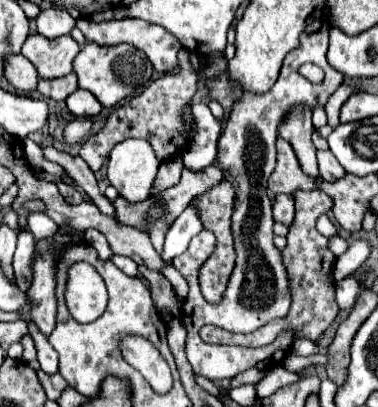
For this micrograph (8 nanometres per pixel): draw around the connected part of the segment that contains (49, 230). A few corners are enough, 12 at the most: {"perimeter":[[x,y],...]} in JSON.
{"perimeter":[[28,214],[28,230],[38,238],[54,236],[58,226],[46,214]]}

